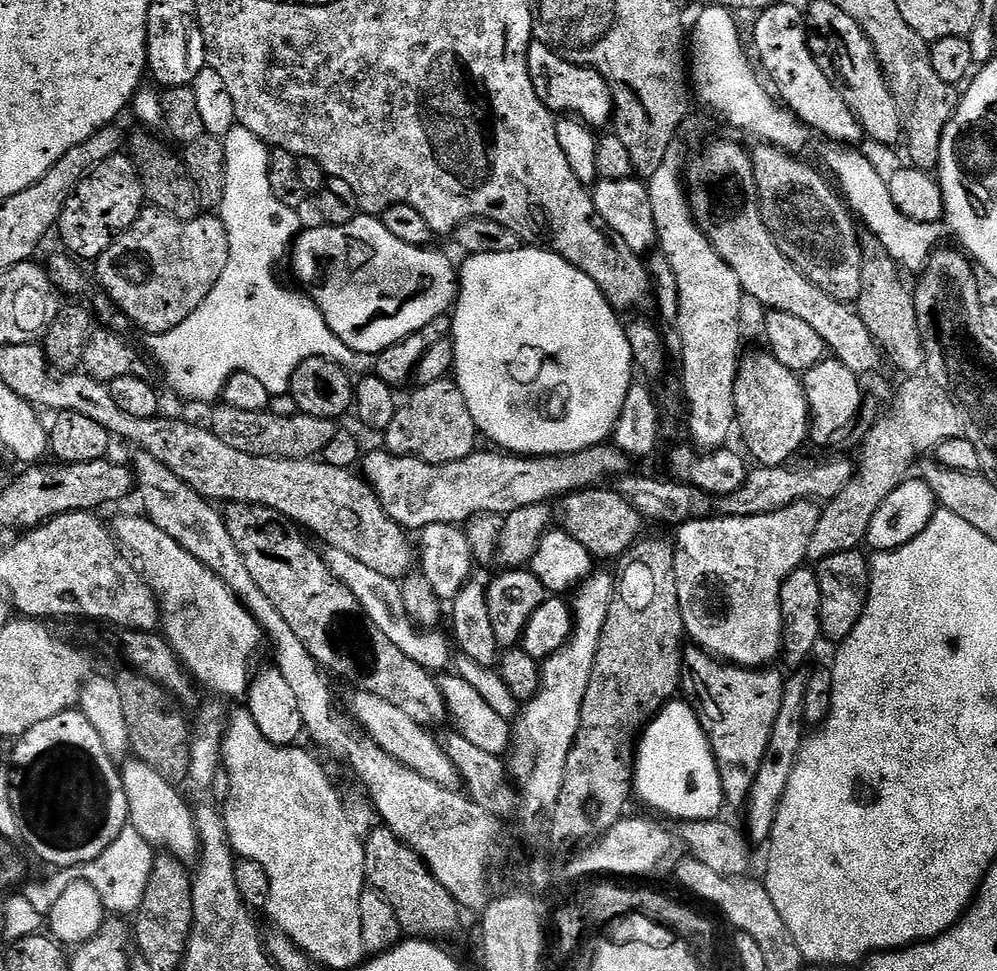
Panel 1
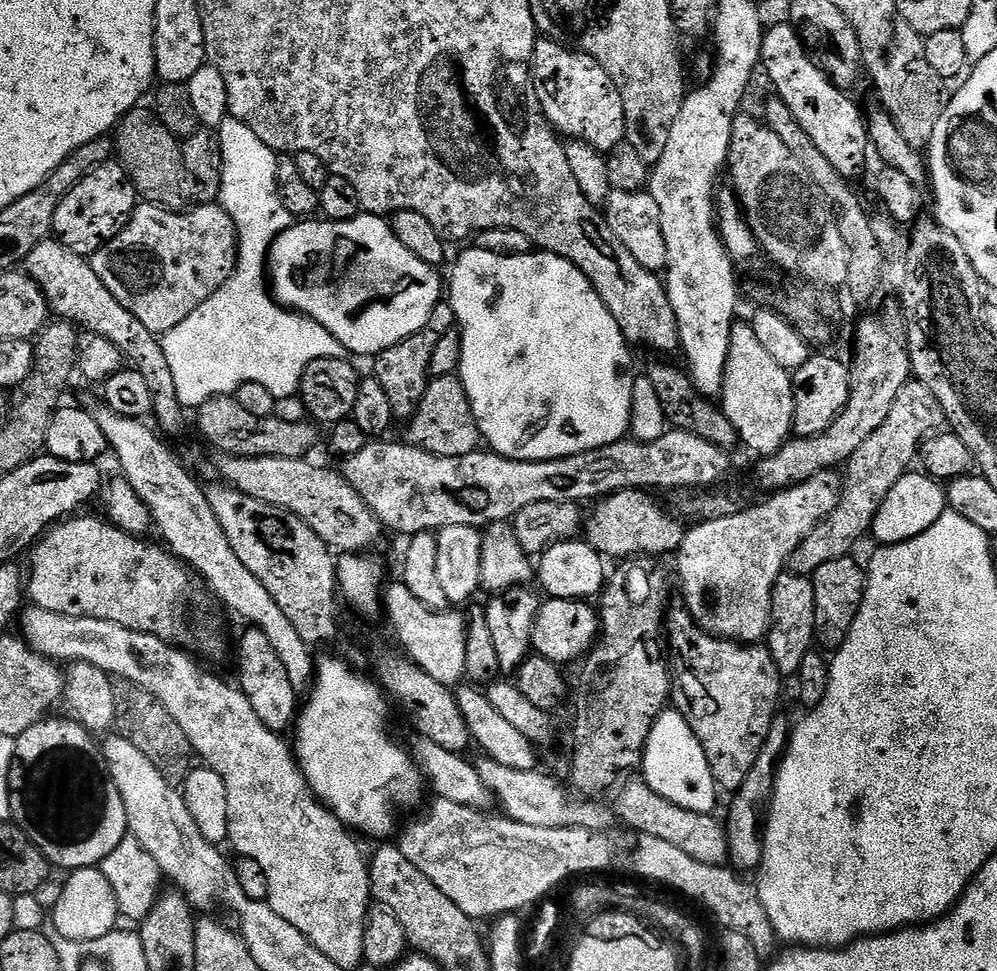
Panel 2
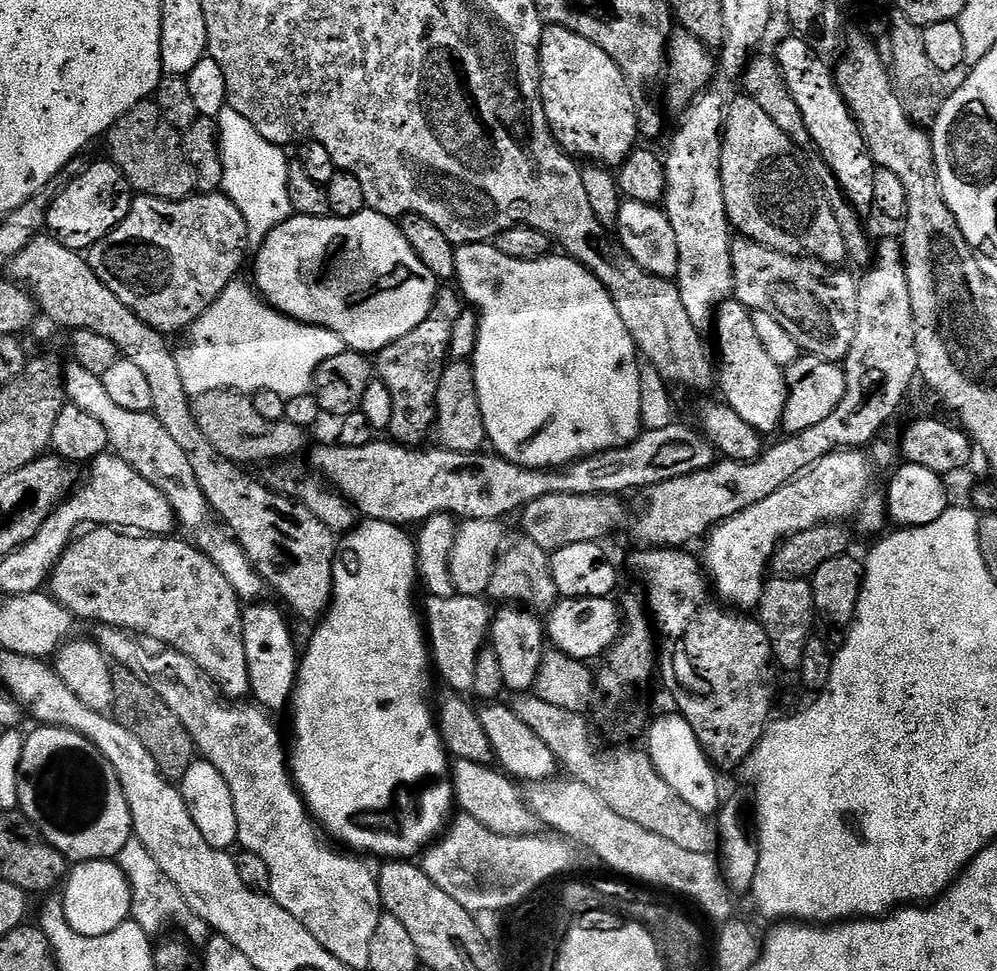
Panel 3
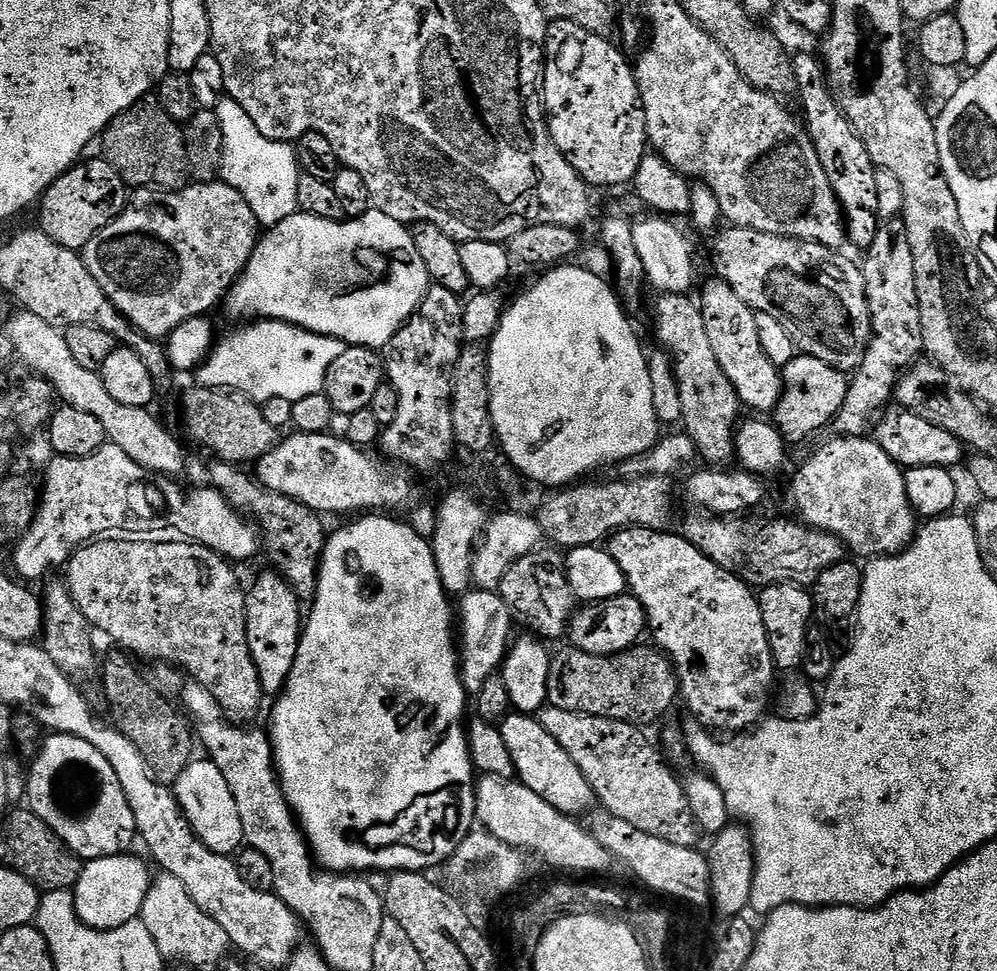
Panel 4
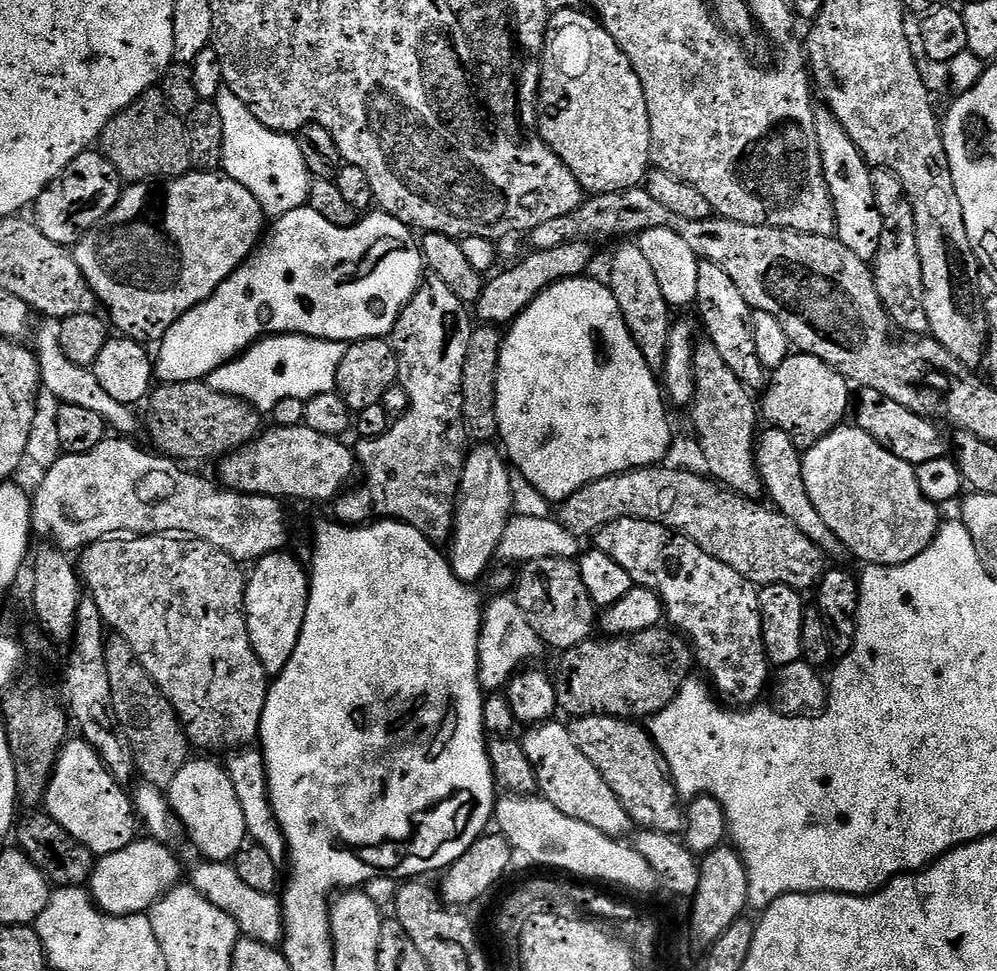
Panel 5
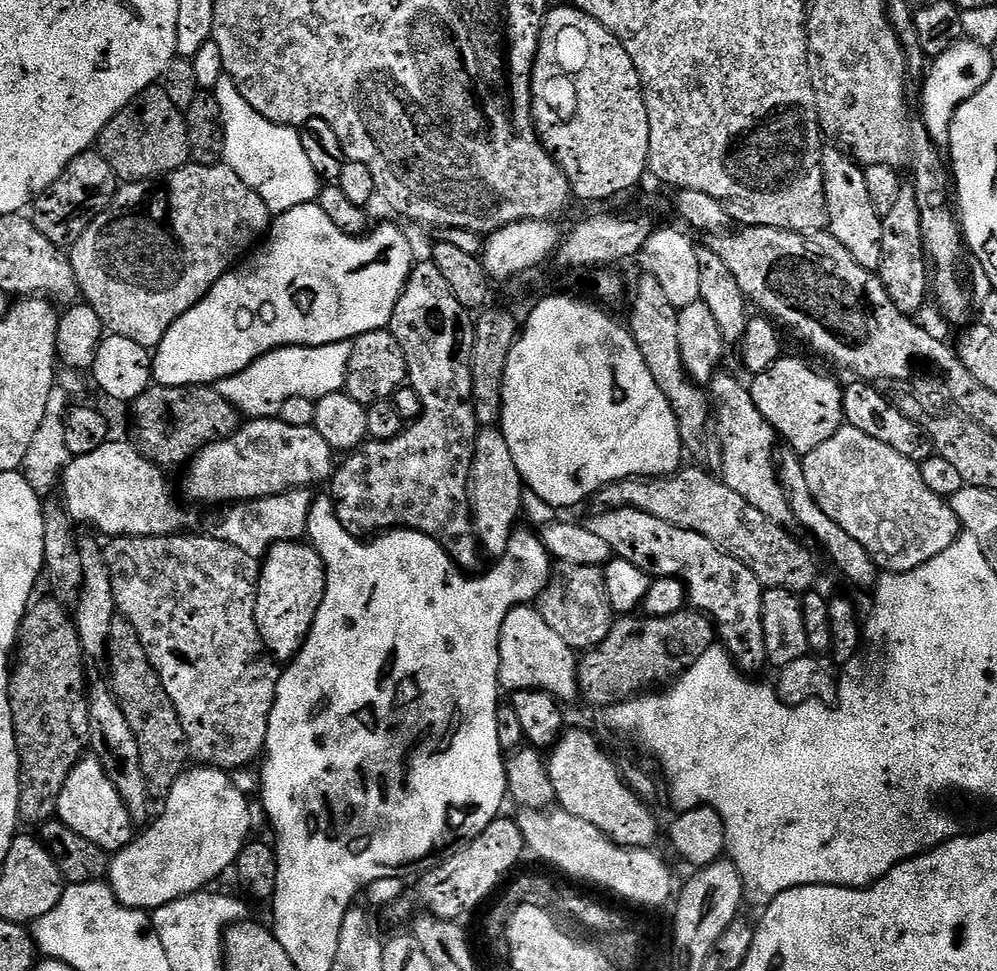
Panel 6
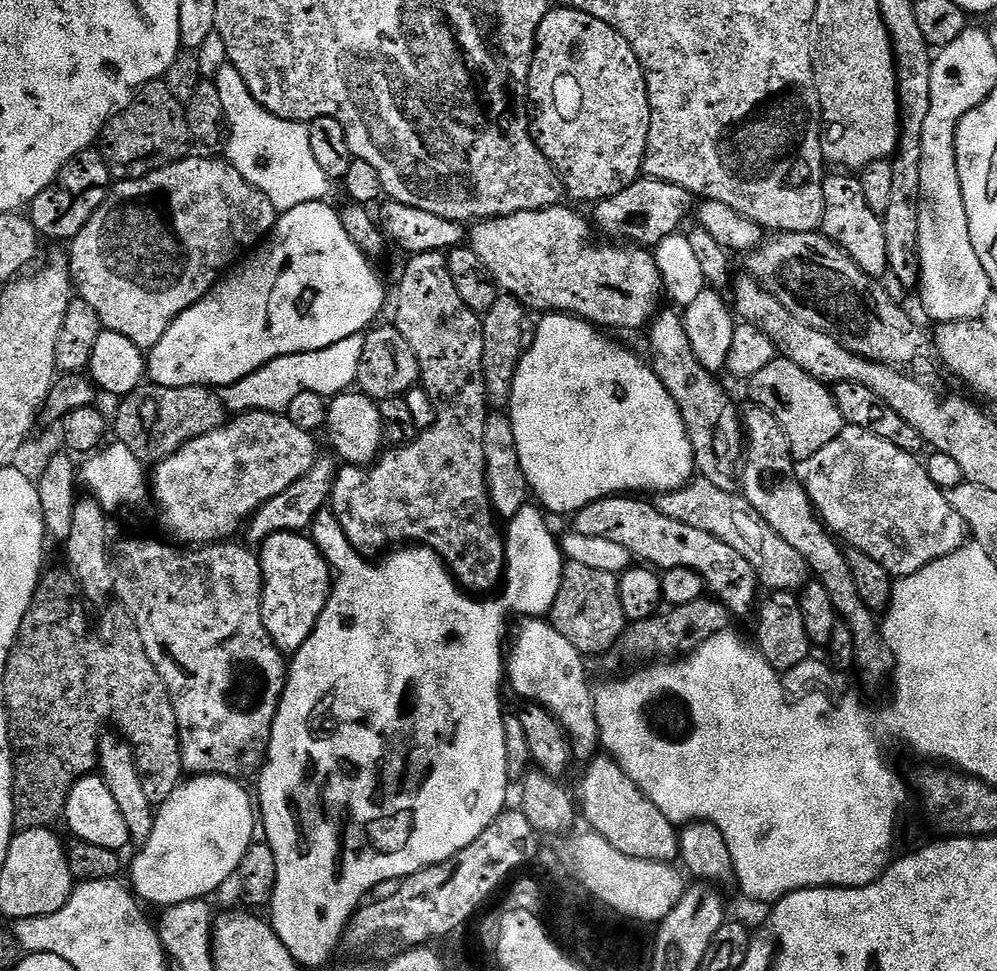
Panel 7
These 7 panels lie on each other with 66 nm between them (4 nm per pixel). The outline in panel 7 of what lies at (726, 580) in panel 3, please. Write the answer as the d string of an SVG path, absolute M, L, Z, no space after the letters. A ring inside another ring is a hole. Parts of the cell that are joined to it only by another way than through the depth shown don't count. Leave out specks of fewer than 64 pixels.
M846 426L834 442L822 446L814 458L803 461L802 483L812 505L829 532L841 541L849 540L851 547L870 554L893 578L909 576L934 562L963 548L969 539L968 523L950 506L945 489L930 482L930 474L923 463L906 450L898 450L886 438L878 438L866 430Z

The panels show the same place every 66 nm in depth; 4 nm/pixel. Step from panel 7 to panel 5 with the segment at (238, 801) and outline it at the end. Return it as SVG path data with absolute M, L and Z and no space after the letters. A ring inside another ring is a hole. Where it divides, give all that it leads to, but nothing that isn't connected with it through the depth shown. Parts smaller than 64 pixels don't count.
M189 759L178 770L178 778L166 789L166 799L172 805L180 823L184 826L187 839L201 852L208 862L228 862L245 847L248 827L234 794L234 782L230 782L227 771L212 760ZM137 838L130 846L99 857L90 881L90 899L106 916L138 916L147 913L172 888L181 883L180 864L171 847L151 838Z

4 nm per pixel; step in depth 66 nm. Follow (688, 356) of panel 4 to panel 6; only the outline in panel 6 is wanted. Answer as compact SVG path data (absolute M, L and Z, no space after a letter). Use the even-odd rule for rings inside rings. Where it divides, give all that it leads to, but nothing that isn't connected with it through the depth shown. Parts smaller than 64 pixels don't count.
M725 370L717 371L710 381L710 404L714 409L714 424L720 435L719 479L724 481L734 494L746 498L754 510L762 510L770 522L781 526L796 524L794 514L788 505L786 494L780 485L778 475L778 437L774 426L762 418L762 410L754 406L754 398L747 387L744 388Z

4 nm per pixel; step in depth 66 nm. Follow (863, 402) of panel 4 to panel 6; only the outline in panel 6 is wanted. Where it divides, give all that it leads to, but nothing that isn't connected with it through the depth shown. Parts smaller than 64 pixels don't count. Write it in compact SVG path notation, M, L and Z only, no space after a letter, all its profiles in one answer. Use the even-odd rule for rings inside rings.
M911 182L901 183L898 199L890 209L890 214L882 218L882 262L878 269L880 280L886 286L894 306L907 316L915 317L916 311L930 296L930 261L924 249L922 238L922 214L918 206L916 185Z

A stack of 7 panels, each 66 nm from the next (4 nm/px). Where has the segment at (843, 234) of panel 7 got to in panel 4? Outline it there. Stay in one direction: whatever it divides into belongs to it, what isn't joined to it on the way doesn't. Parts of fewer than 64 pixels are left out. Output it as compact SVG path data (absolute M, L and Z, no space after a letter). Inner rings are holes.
M796 56L792 61L794 78L796 79L795 95L800 96L800 104L804 107L803 123L808 129L808 137L818 150L818 162L826 170L826 178L830 178L836 201L844 214L844 231L847 243L859 250L866 250L870 242L874 242L874 234L878 234L882 223L878 210L878 197L874 186L876 165L873 164L862 138L850 126L850 122L842 114L840 107L828 89L828 79L824 76L824 66L819 59L812 56Z

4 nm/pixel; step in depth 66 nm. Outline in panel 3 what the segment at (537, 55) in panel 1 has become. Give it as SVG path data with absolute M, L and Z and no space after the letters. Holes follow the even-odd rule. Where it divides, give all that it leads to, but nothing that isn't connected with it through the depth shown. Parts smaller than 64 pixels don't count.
M557 24L547 25L540 39L540 97L546 110L548 125L561 148L573 158L588 156L595 163L605 166L619 166L634 151L640 136L638 103L632 97L633 85L622 74L622 70L602 50L594 46L582 34L574 34Z

